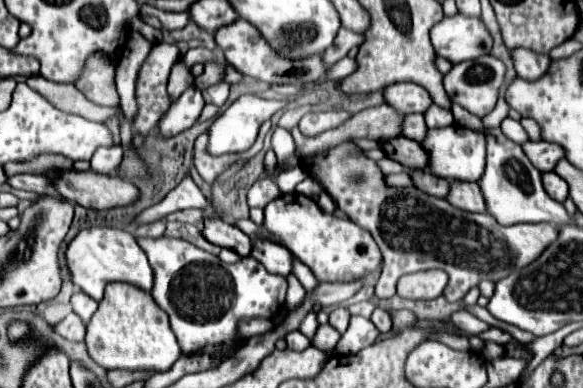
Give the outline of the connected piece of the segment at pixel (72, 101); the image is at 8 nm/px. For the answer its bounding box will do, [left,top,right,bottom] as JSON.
[25,75,117,123]

